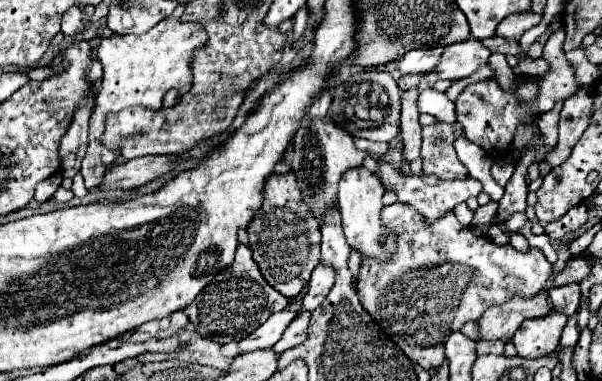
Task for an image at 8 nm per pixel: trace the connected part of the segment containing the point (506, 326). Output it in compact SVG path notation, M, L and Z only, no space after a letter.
M553 287L541 289L537 295L525 299L521 295L511 295L507 303L489 307L481 321L479 321L479 331L481 339L503 339L509 341L511 335L519 329L523 319L535 319L535 317L545 317L553 311L549 303L549 291Z

